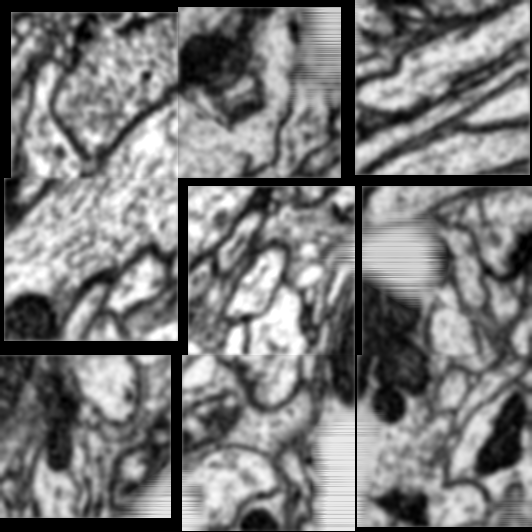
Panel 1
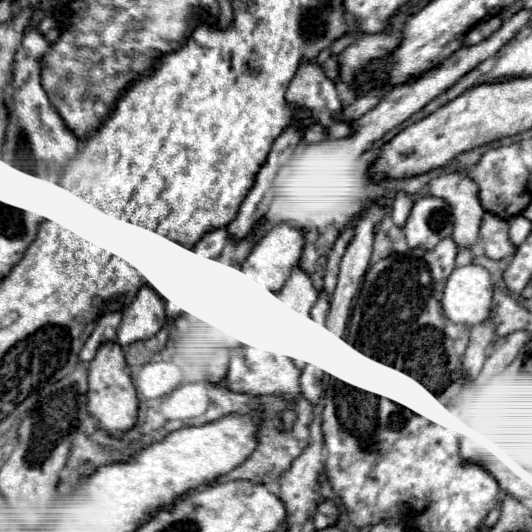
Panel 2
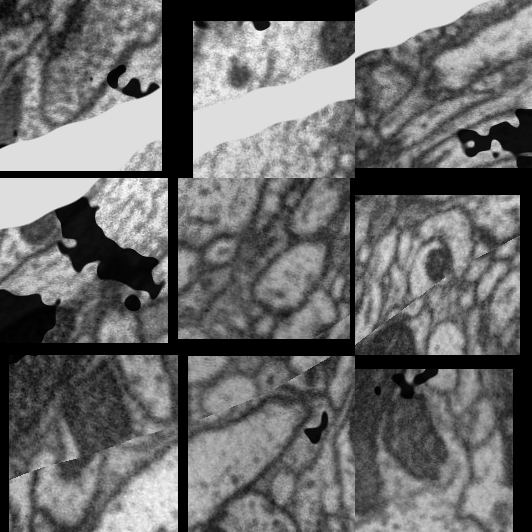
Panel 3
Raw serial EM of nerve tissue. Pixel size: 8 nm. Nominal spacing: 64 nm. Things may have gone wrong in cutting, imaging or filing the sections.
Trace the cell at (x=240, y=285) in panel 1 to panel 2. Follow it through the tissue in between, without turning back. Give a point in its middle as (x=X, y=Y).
(x=269, y=265)

